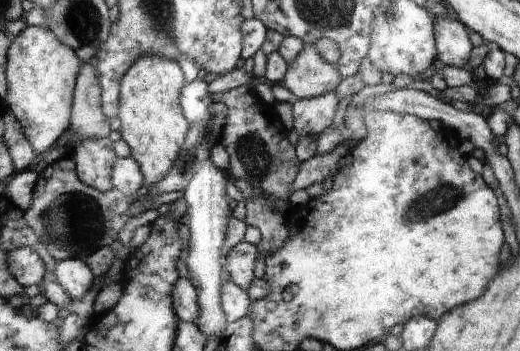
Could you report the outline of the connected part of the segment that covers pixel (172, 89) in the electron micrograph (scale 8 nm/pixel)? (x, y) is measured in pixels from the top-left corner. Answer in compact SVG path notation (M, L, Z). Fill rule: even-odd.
M159 55L142 56L122 80L119 131L130 147L130 156L138 162L145 193L168 175L189 133L189 122L181 109L182 83L178 61Z

